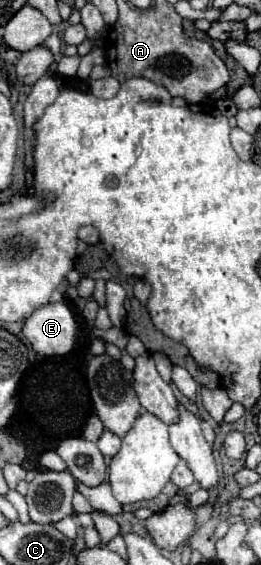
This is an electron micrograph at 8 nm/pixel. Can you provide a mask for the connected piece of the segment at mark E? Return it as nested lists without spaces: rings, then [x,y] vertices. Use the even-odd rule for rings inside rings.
[[[47,303],[25,321],[23,335],[41,355],[67,355],[77,339],[77,321],[65,303]]]

